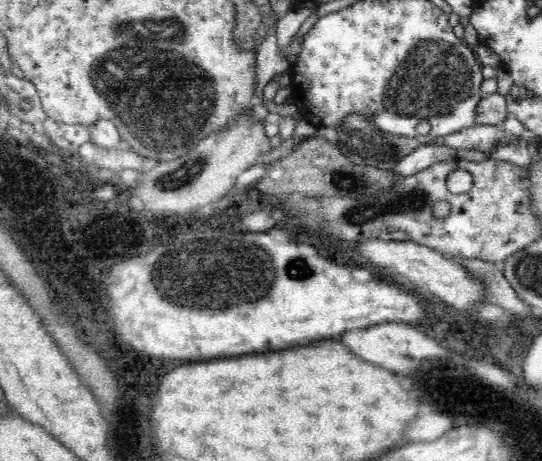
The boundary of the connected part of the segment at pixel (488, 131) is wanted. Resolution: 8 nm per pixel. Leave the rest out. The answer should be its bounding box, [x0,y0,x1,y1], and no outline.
[438,124,526,158]

